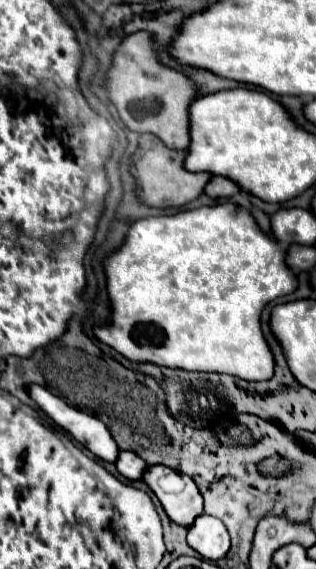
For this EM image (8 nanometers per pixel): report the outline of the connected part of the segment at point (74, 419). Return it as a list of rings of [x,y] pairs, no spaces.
[[[30,384],[28,394],[44,414],[48,414],[58,426],[62,426],[66,432],[70,432],[92,454],[96,454],[98,458],[102,458],[106,462],[116,460],[118,446],[112,440],[108,428],[100,420],[96,420],[94,416],[88,416],[88,414],[68,406],[64,400],[54,396],[44,386]]]

